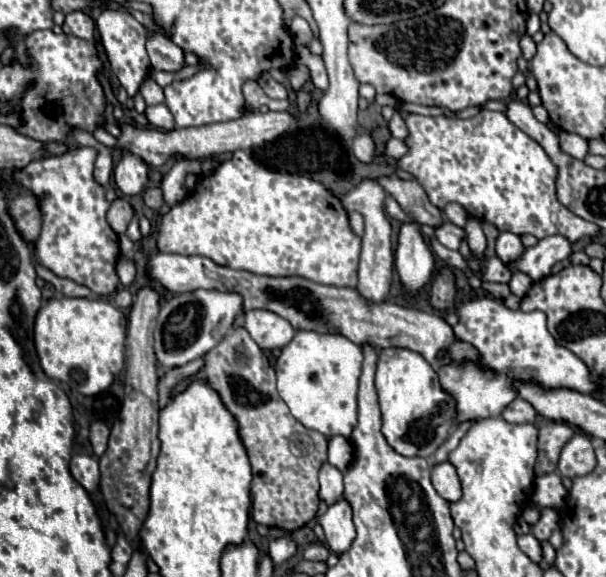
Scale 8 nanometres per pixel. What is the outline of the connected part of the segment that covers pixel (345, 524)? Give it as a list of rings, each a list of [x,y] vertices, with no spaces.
[[[339,499],[335,505],[327,509],[325,515],[321,515],[315,521],[321,523],[321,527],[325,529],[327,545],[333,553],[341,555],[351,547],[355,539],[355,525],[353,525],[351,507],[345,499]]]

